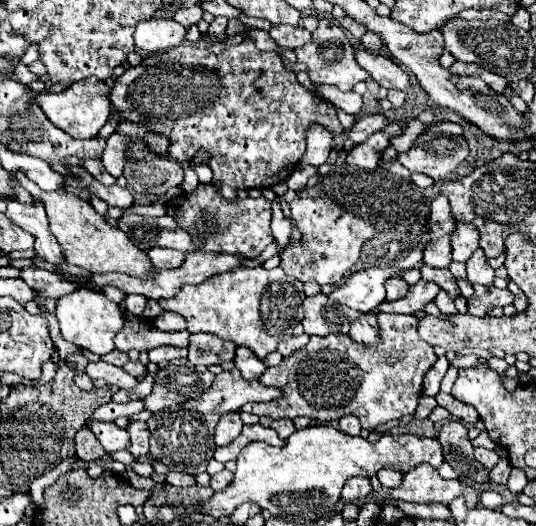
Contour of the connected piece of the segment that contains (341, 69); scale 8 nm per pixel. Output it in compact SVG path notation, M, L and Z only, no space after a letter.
M320 18L320 24L318 24L316 32L312 34L312 40L308 44L304 44L302 48L298 48L296 56L298 56L298 62L304 62L308 66L308 74L314 84L334 84L340 90L352 90L352 86L356 82L370 78L358 66L356 58L354 58L354 46L346 38L344 30L328 18Z

